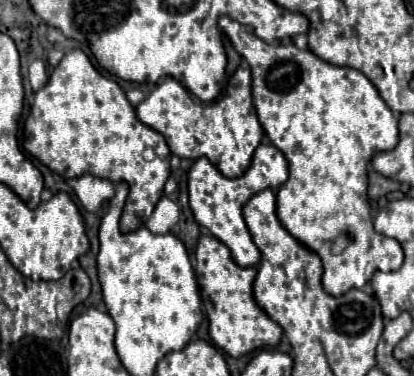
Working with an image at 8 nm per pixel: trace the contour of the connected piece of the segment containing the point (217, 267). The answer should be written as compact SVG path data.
M202 235L200 241L198 241L198 247L196 247L196 279L198 279L198 285L202 289L202 293L210 299L214 311L208 315L208 333L210 333L210 339L214 345L222 349L224 353L228 353L230 357L242 357L258 347L274 347L280 343L282 339L282 327L272 321L254 301L254 295L252 295L252 283L254 283L254 277L256 277L256 267L240 267L236 265L236 261L232 259L230 255L230 249L218 241L216 237L212 235Z

